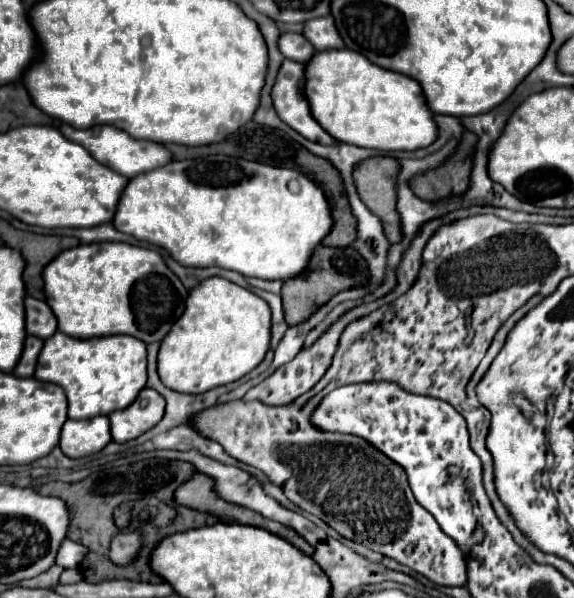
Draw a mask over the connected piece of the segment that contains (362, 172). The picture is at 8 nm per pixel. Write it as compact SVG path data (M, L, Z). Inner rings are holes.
M371 156L367 160L361 160L353 168L353 180L355 180L355 188L359 192L359 198L363 200L363 204L375 216L379 216L387 240L389 242L399 242L401 240L401 222L399 222L397 210L395 210L397 192L393 188L393 176L397 176L397 160L391 158L391 156Z

